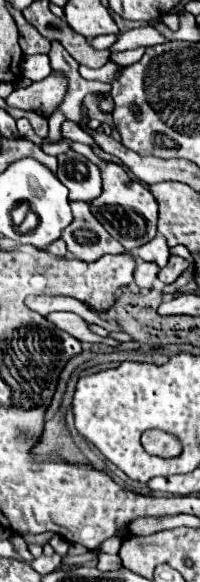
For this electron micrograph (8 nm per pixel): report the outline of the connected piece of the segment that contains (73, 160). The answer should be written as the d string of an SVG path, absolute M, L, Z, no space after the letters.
M67 151L57 155L59 181L69 189L71 201L93 201L103 191L103 181L99 169L83 155L75 151Z

